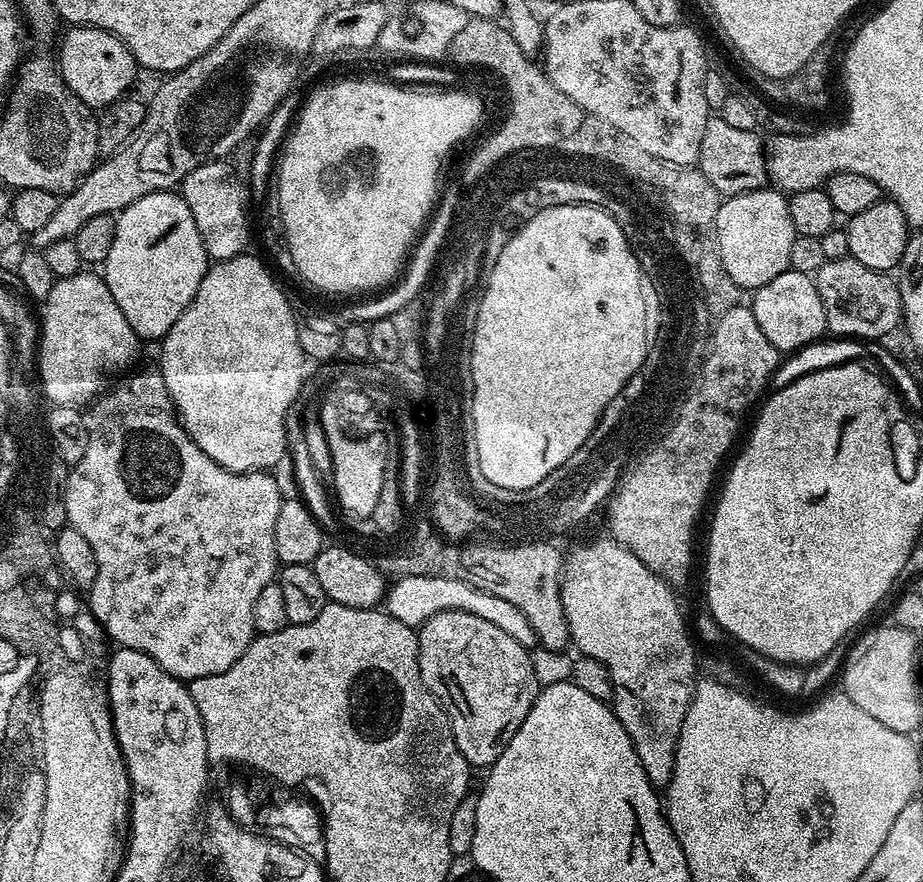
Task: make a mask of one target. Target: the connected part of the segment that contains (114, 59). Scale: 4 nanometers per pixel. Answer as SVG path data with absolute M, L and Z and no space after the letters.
M72 26L60 40L58 71L66 86L87 108L103 110L125 95L136 80L138 65L132 51L113 32L91 26Z

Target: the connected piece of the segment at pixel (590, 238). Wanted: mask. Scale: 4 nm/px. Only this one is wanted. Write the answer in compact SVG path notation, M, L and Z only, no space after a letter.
M592 204L550 206L534 214L534 218L530 218L517 228L516 233L506 242L502 254L498 254L498 262L494 262L494 270L484 288L484 297L478 310L472 344L474 438L476 452L479 455L479 467L490 482L509 490L532 488L558 470L587 442L608 403L622 390L631 376L643 367L644 359L649 354L649 329L648 325L643 323L643 317L646 316L642 309L646 303L644 288L646 290L645 277L627 237L620 228L619 219L601 207Z

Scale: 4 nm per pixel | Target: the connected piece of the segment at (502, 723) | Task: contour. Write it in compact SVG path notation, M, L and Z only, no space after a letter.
M446 610L434 614L418 629L418 666L422 682L432 691L448 716L448 725L452 728L454 742L473 769L487 769L502 754L502 750L514 738L518 726L530 714L536 695L542 685L536 681L534 666L529 649L518 646L503 630L498 630L494 622L478 618L478 614L466 614L462 610Z

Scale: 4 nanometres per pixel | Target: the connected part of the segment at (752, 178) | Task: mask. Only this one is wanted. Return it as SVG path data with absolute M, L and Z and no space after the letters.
M718 114L711 115L706 124L705 133L702 134L702 145L699 146L698 168L708 178L712 186L723 197L737 196L740 193L750 193L767 185L769 181L766 148L763 139L760 140L756 132L737 130L727 125Z

